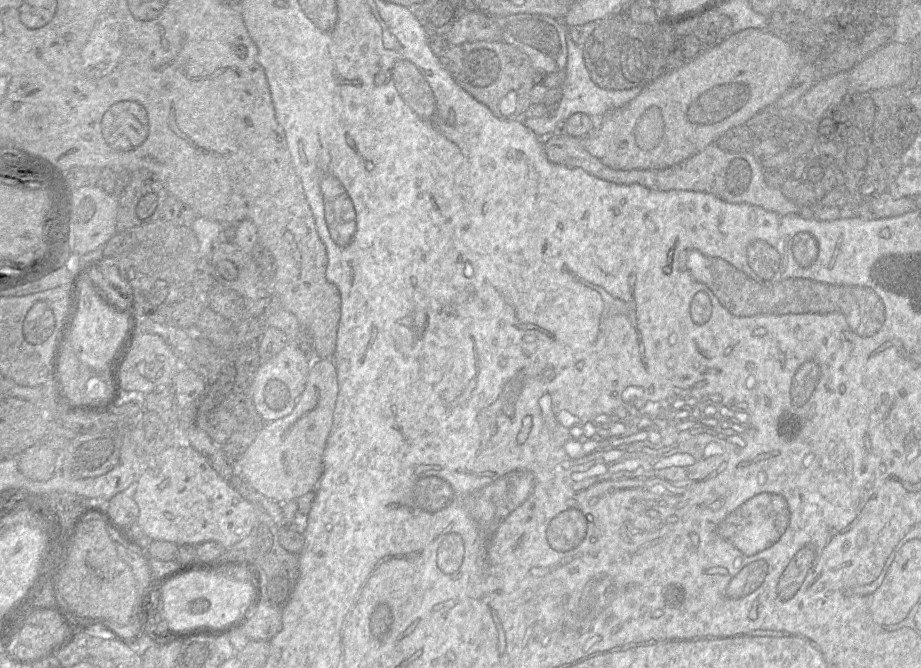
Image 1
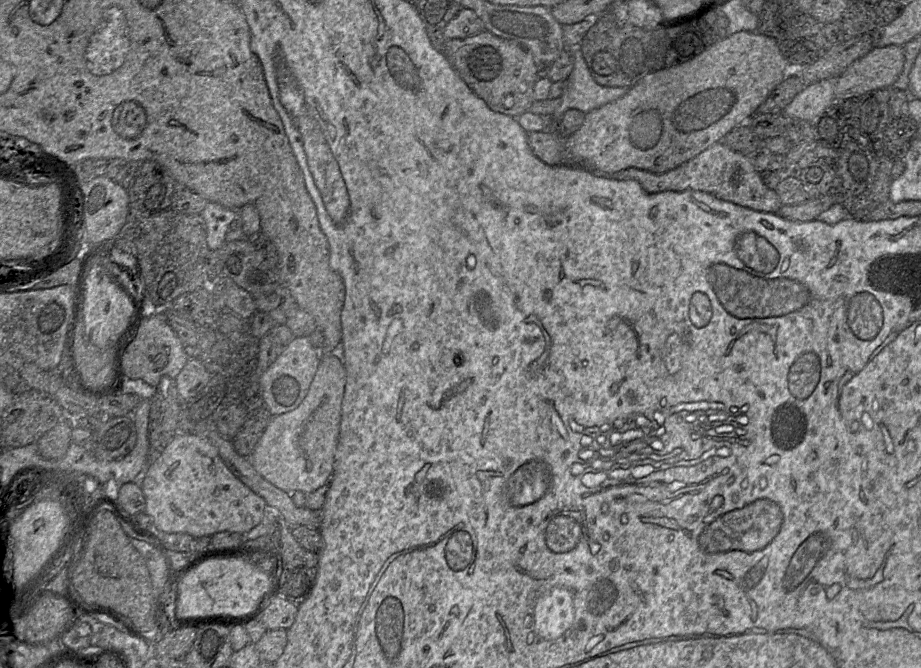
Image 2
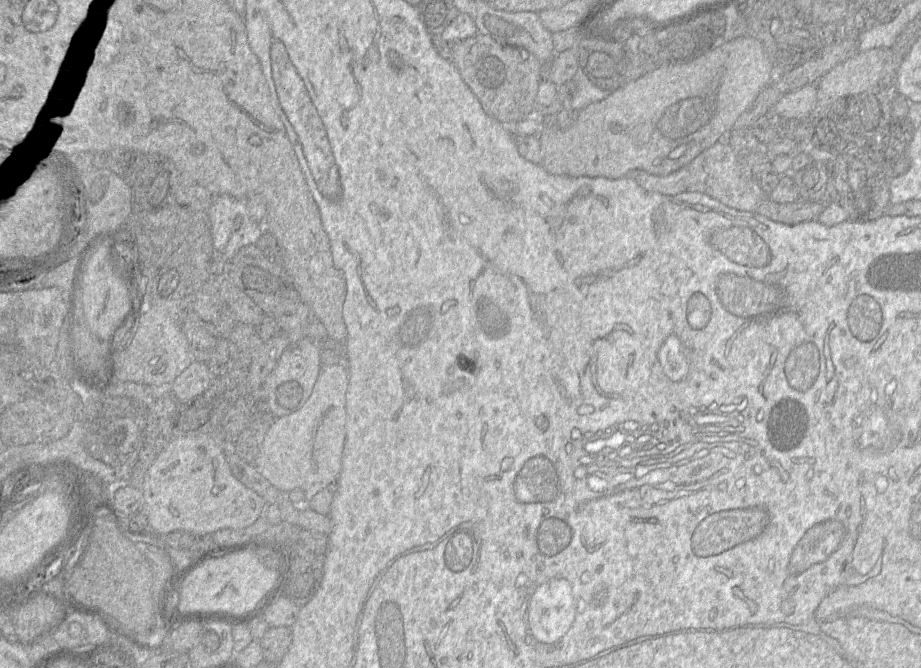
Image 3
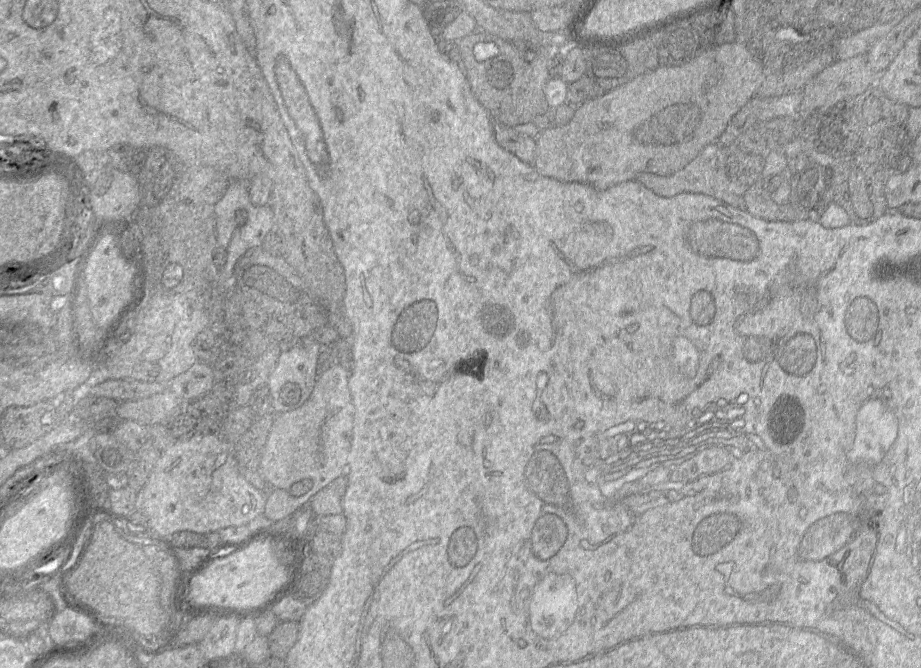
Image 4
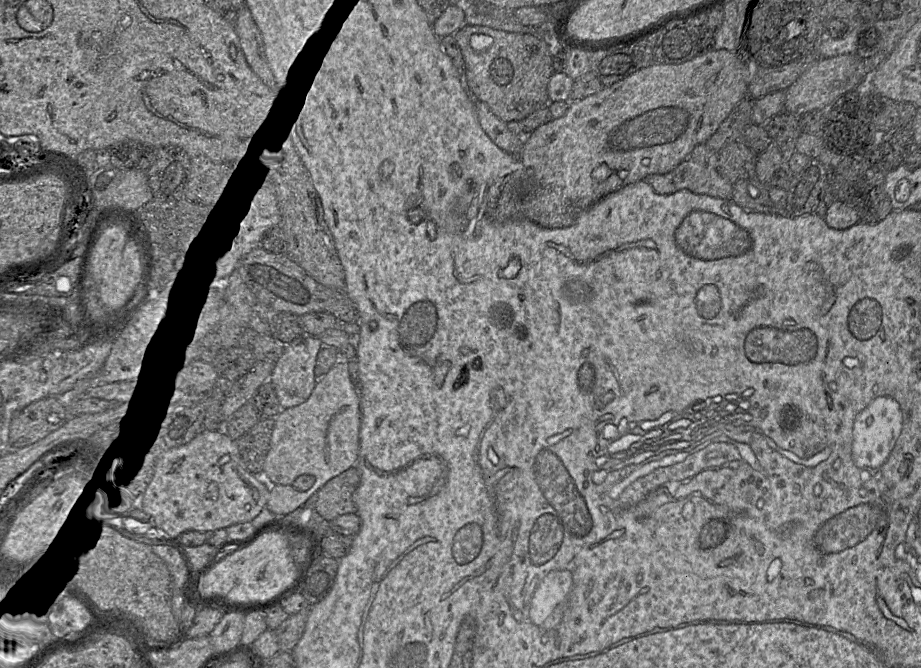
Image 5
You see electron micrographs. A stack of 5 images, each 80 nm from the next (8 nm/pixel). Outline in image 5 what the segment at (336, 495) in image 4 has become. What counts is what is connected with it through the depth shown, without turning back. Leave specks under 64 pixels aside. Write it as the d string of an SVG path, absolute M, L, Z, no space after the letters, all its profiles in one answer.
M357 466L351 467L340 475L330 479L317 493L316 511L328 522L343 514L356 513L353 495L360 485L361 473Z

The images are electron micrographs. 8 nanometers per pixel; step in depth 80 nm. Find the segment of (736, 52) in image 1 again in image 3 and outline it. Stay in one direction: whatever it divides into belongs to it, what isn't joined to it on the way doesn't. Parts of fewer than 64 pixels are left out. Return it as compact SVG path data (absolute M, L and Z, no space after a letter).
M742 35L732 40L722 42L711 50L701 54L694 60L680 65L662 65L640 78L631 81L599 101L588 105L577 113L576 120L568 129L542 129L537 136L541 143L542 167L553 175L569 177L605 177L618 179L634 170L643 170L653 175L666 176L680 170L691 163L704 150L722 141L732 130L739 116L754 102L758 95L775 78L774 66L767 57L760 41L750 35Z

